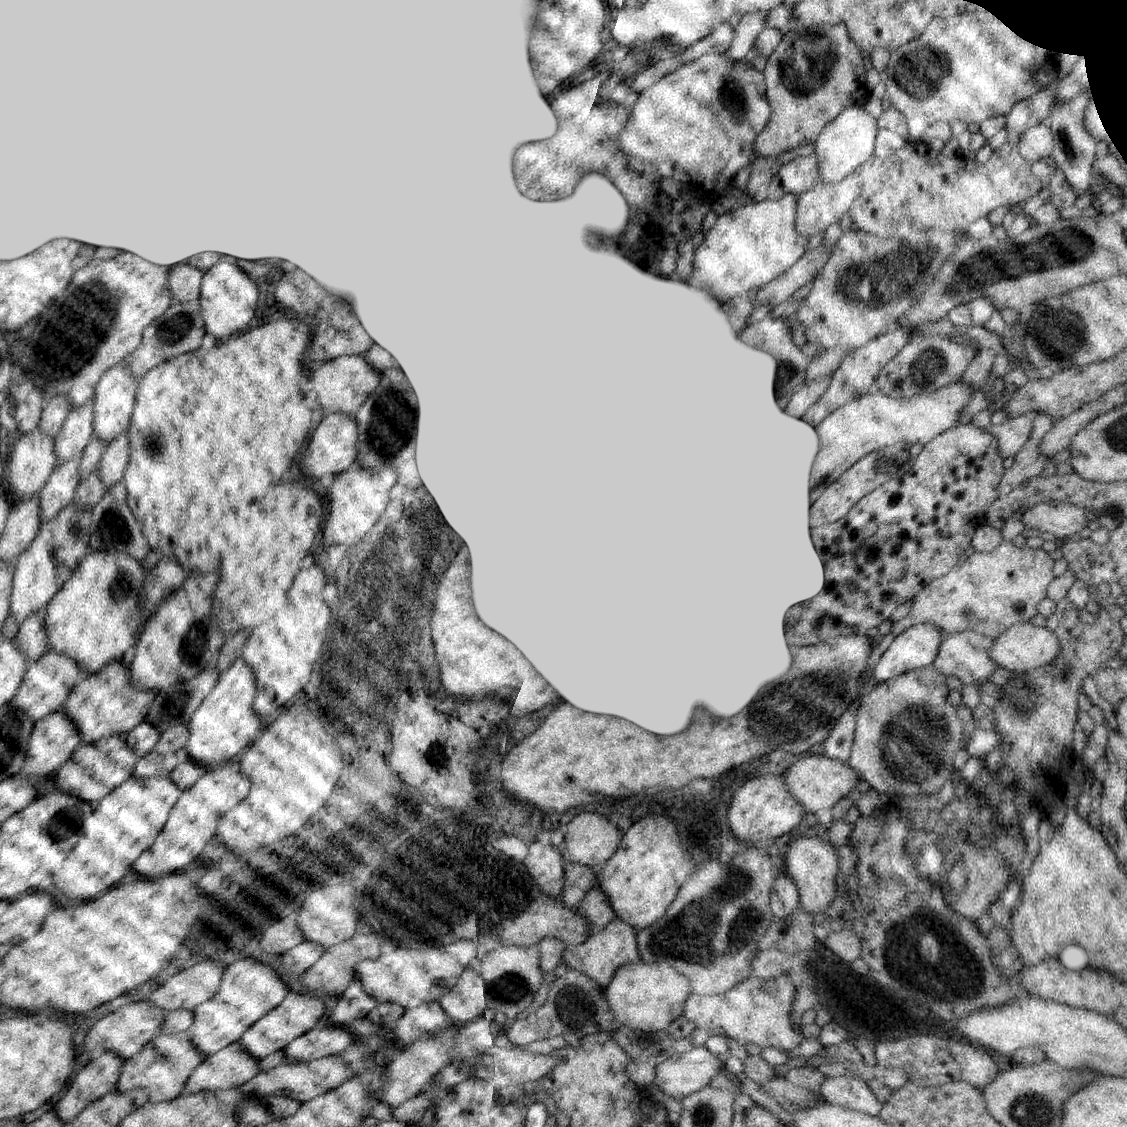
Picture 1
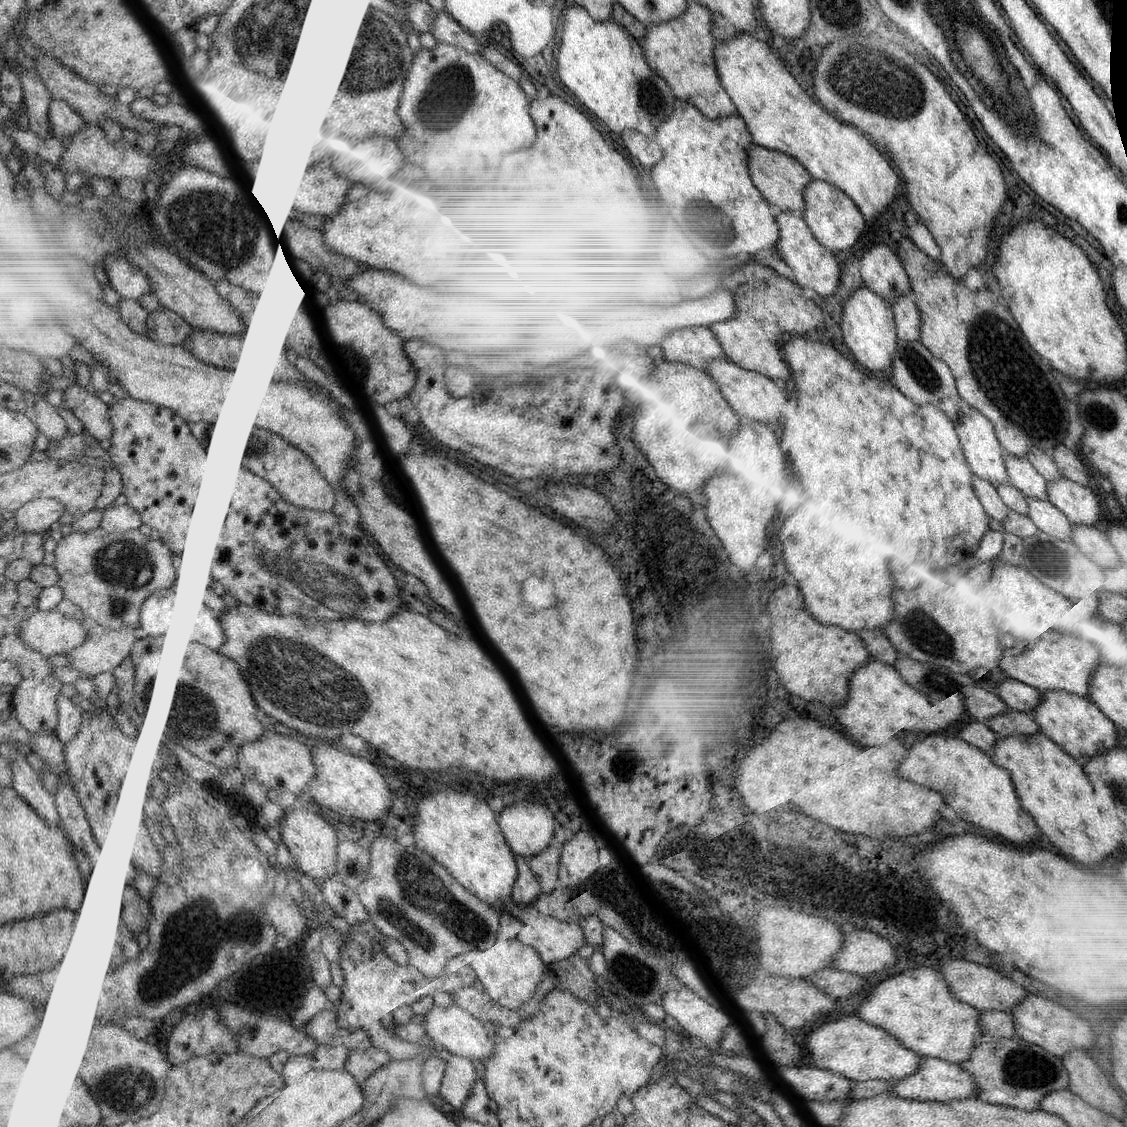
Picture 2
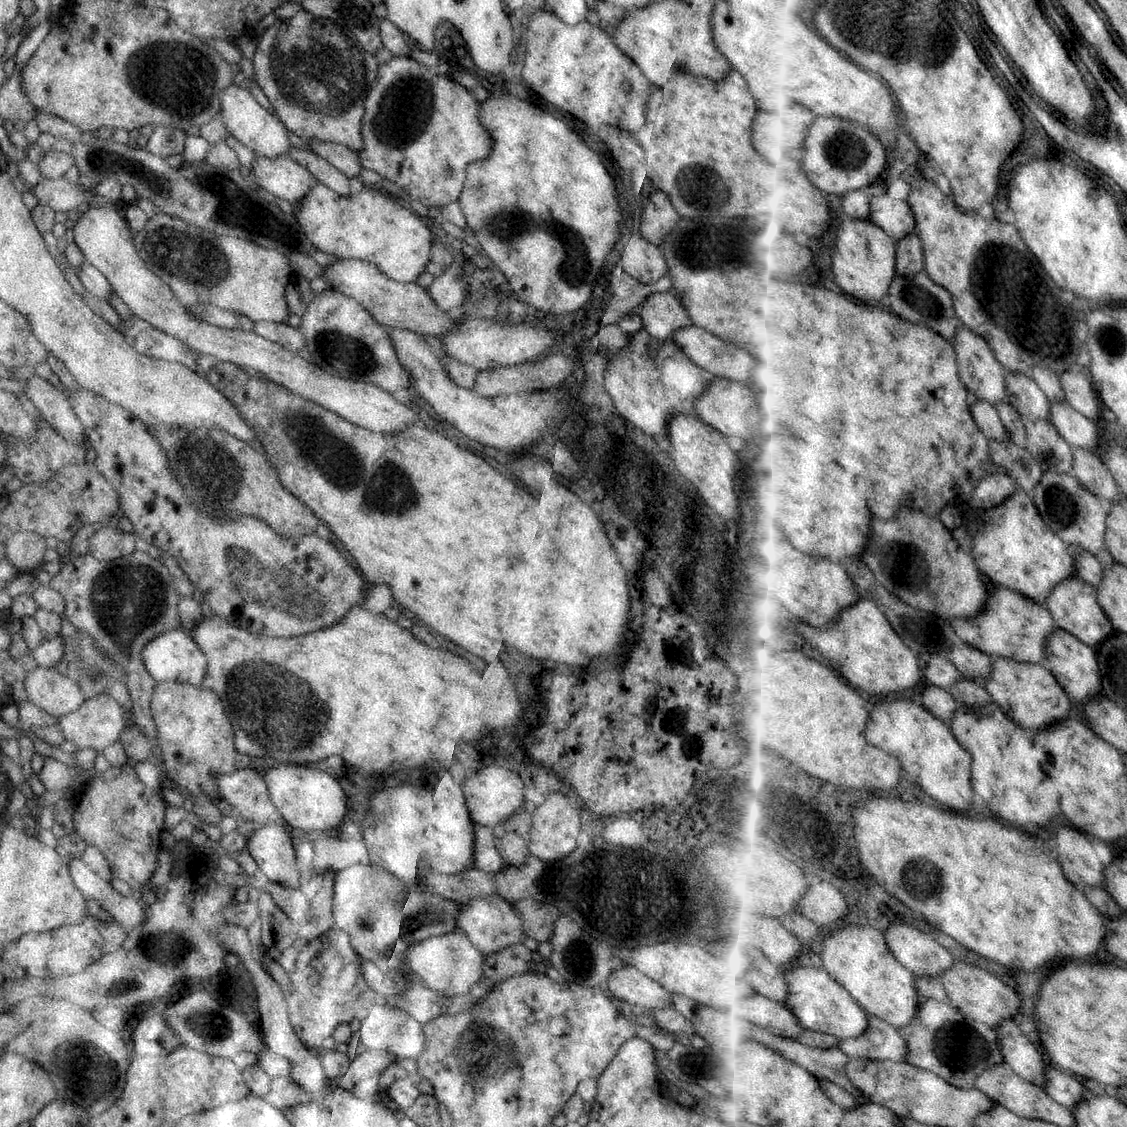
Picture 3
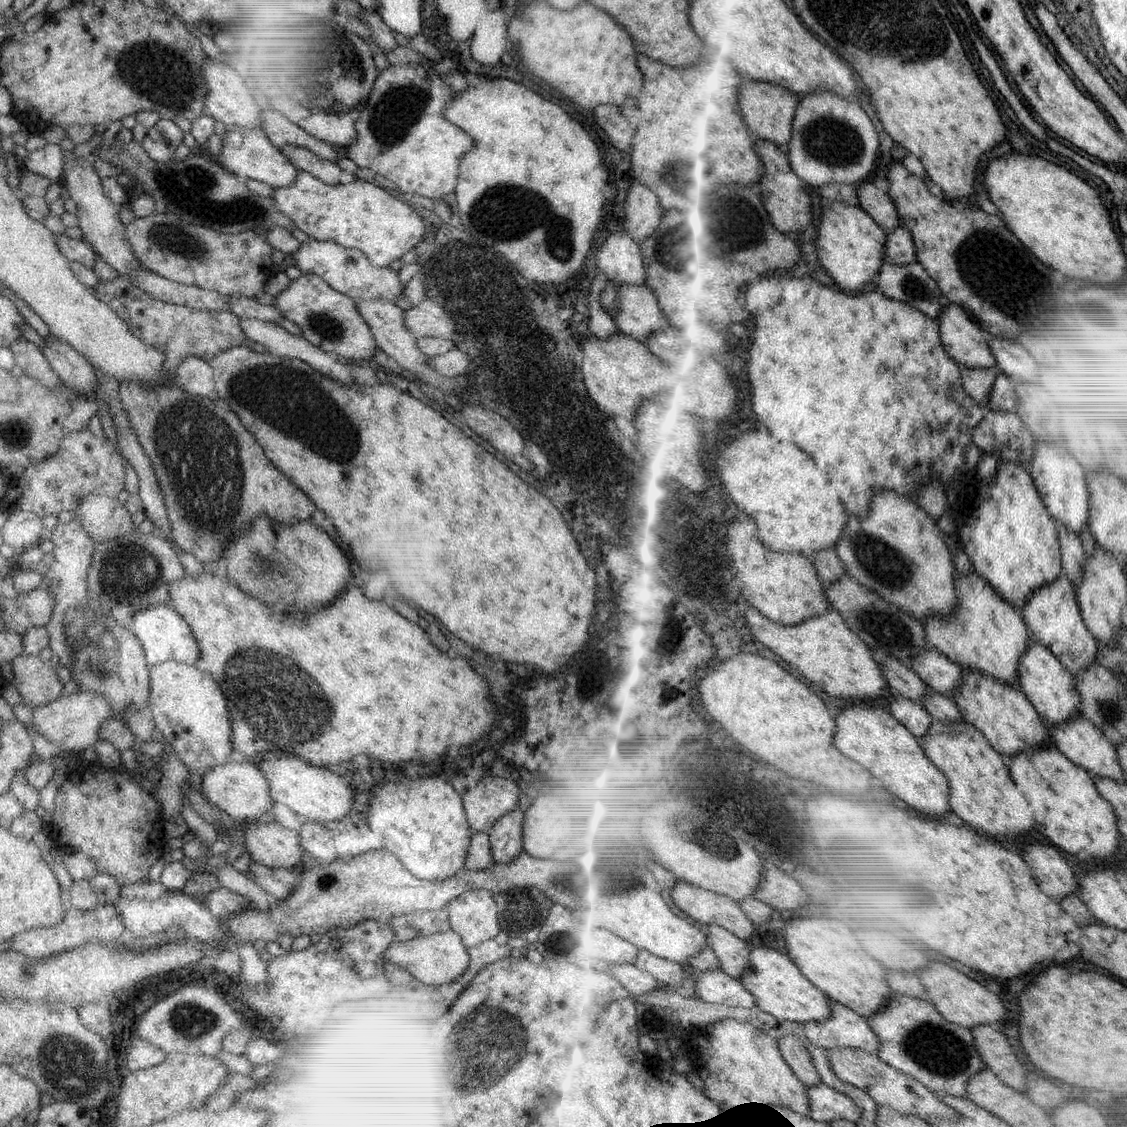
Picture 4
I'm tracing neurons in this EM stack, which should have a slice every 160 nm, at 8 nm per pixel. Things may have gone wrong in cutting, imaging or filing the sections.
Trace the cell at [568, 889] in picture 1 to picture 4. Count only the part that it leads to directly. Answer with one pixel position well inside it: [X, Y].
[508, 842]

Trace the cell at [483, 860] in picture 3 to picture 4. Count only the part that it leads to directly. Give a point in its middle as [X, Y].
[480, 857]

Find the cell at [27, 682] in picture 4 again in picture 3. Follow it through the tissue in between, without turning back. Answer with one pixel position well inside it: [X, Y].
[51, 692]

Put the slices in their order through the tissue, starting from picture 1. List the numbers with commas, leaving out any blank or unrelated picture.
1, 2, 3, 4

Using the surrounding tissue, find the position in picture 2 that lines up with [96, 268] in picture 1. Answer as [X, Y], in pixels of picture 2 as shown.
[1000, 321]

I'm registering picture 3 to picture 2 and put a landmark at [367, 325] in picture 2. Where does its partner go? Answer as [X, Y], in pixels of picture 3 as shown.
[374, 320]

